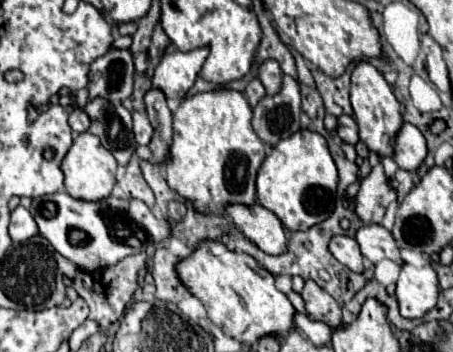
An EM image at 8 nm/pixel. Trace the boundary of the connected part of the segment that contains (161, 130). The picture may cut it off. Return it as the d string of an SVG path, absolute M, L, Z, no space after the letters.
M152 87L144 95L144 105L148 119L154 127L154 135L150 141L150 149L152 149L150 161L162 165L166 161L166 149L170 147L170 137L172 137L172 113L164 93L158 87Z

